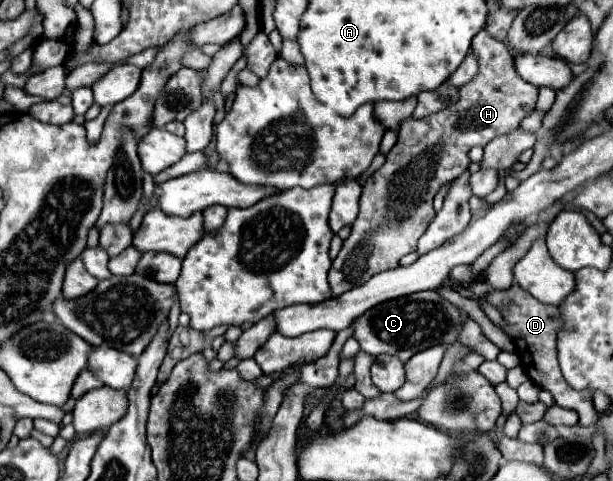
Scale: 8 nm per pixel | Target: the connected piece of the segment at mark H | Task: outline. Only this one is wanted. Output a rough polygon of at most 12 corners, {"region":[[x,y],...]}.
{"region":[[480,30],[458,104],[410,118],[360,196],[332,298],[396,268],[468,150],[512,132],[538,88]]}

